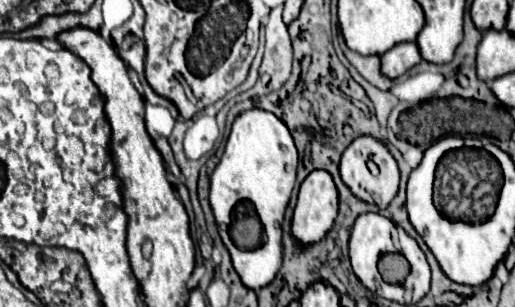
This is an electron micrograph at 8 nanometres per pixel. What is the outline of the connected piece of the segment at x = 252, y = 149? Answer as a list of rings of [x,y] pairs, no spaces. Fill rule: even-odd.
[[[250,109],[238,115],[232,123],[226,149],[220,157],[220,163],[210,175],[210,205],[216,217],[218,233],[226,249],[230,251],[236,273],[240,275],[242,283],[252,291],[266,287],[282,267],[280,225],[296,181],[296,167],[298,151],[288,127],[274,113],[268,113],[264,109]],[[240,201],[250,201],[260,217],[252,211],[252,215],[240,215],[242,219],[234,219],[230,225],[230,211]],[[262,235],[266,237],[264,241]],[[254,247],[258,247],[258,251],[252,251]]]

